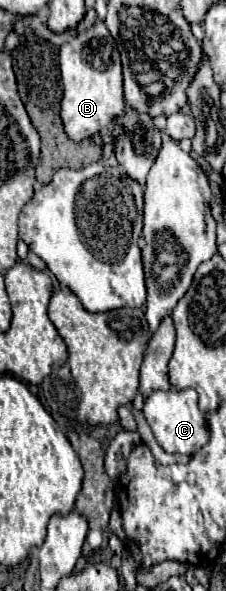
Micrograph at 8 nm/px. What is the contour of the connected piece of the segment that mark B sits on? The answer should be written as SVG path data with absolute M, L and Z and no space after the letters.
M96 22L90 30L78 34L72 42L60 48L60 74L64 84L62 98L62 122L66 134L80 142L94 136L100 128L112 124L124 112L122 94L122 66L114 38L110 36L104 22Z

